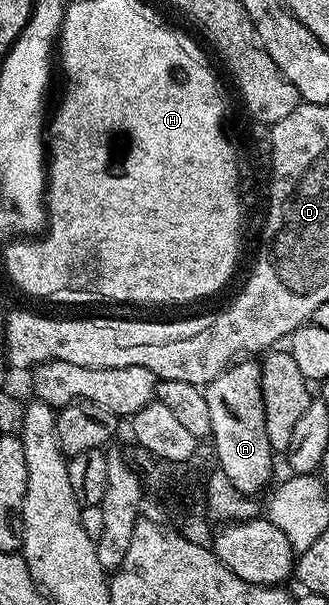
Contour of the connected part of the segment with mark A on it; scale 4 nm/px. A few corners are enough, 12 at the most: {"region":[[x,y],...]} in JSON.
{"region":[[237,359],[203,386],[215,464],[269,488],[266,373]]}

